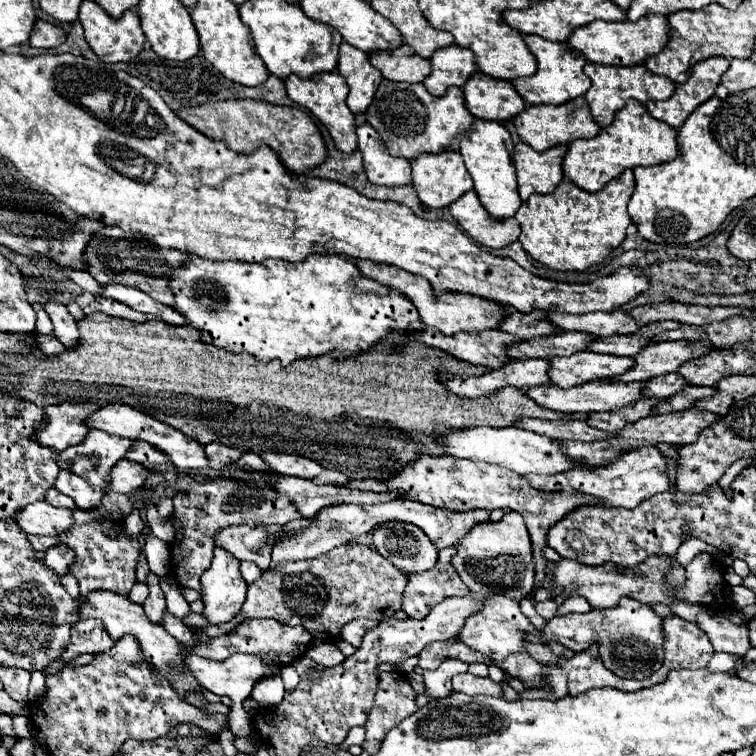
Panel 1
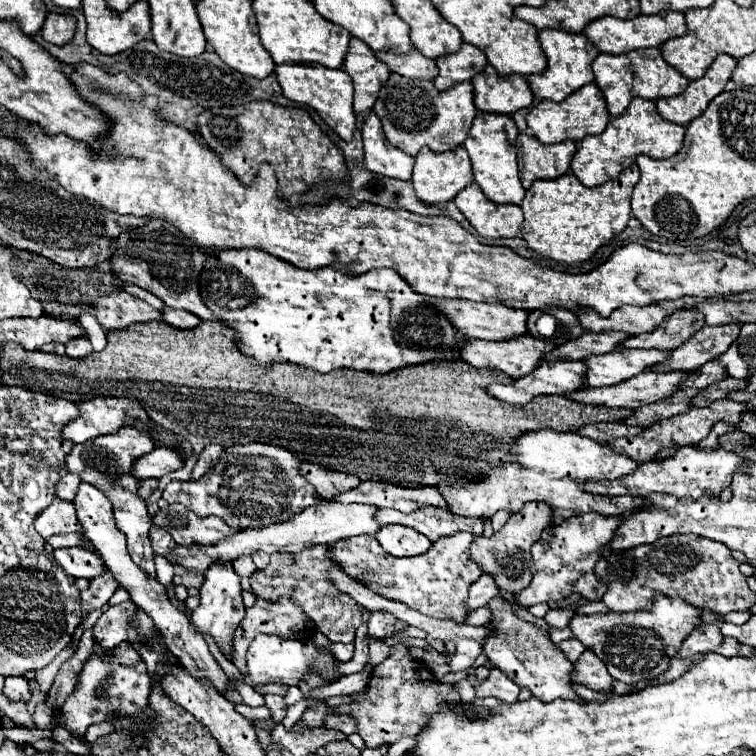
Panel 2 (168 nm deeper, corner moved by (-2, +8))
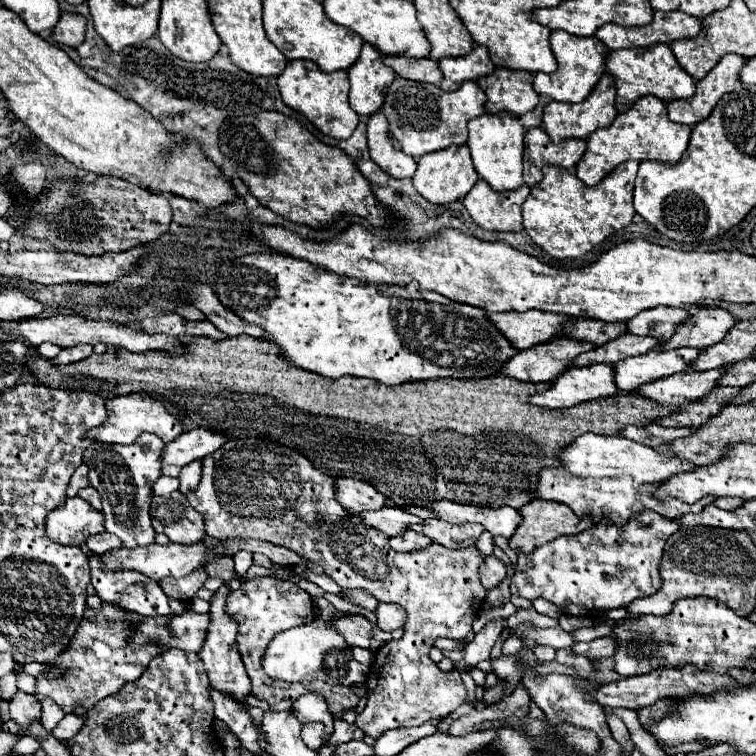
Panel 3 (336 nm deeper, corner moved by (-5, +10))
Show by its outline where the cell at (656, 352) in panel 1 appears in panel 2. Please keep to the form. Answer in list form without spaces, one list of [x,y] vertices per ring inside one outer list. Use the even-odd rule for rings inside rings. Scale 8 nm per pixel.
[[[730,323],[726,327],[702,327],[682,347],[670,351],[670,359],[652,367],[652,371],[696,371],[704,363],[726,353],[734,339],[740,335],[740,325]]]

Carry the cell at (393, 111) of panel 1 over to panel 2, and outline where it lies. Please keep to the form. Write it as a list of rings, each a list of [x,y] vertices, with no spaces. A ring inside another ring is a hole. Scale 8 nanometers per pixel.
[[[392,73],[382,85],[372,111],[380,117],[386,139],[400,151],[412,157],[416,157],[422,147],[428,147],[434,153],[444,153],[462,145],[470,131],[476,117],[474,89],[470,81],[464,81],[448,91],[438,91],[432,81],[418,81]]]

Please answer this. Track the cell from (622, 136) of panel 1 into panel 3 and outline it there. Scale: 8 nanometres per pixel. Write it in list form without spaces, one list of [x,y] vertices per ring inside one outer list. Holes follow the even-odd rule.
[[[645,95],[639,101],[635,101],[635,105],[629,111],[619,113],[617,119],[611,123],[611,127],[597,129],[595,133],[591,133],[591,137],[587,139],[587,151],[577,163],[577,177],[585,185],[595,187],[619,163],[629,159],[635,159],[635,161],[655,159],[655,161],[675,163],[681,159],[681,155],[687,149],[689,133],[691,133],[689,125],[679,125],[669,121],[663,101],[659,101],[653,95]]]

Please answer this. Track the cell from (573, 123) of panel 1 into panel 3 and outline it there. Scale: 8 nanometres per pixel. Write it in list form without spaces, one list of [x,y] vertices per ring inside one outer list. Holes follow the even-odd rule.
[[[603,75],[599,79],[599,83],[593,87],[593,91],[589,93],[589,97],[581,103],[561,103],[561,101],[551,101],[545,109],[543,109],[543,129],[549,135],[549,139],[553,143],[559,143],[563,139],[569,137],[577,137],[577,139],[587,139],[593,131],[601,129],[601,127],[609,127],[613,123],[613,119],[617,117],[617,109],[613,111],[613,101],[615,101],[615,87],[613,87],[613,79],[611,75]]]

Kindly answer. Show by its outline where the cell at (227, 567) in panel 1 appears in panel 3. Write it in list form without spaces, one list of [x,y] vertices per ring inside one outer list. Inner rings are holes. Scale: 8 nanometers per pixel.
[[[223,583],[223,587],[219,587],[209,601],[209,605],[211,605],[209,619],[211,621],[209,621],[209,629],[205,635],[205,643],[199,651],[199,657],[205,663],[209,681],[215,689],[221,689],[223,693],[233,693],[235,697],[241,697],[241,701],[245,701],[245,697],[251,693],[251,685],[249,685],[249,677],[245,673],[245,667],[243,667],[243,661],[241,661],[241,655],[237,649],[239,623],[225,611],[227,597],[229,597],[229,587],[227,587],[227,583]]]

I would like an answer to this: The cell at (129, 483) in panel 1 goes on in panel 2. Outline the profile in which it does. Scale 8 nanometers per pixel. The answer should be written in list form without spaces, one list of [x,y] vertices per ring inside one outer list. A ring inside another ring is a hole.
[[[156,447],[152,453],[140,457],[134,463],[134,475],[138,475],[138,479],[148,477],[160,479],[162,475],[180,469],[182,465],[184,465],[184,451],[174,447]]]

